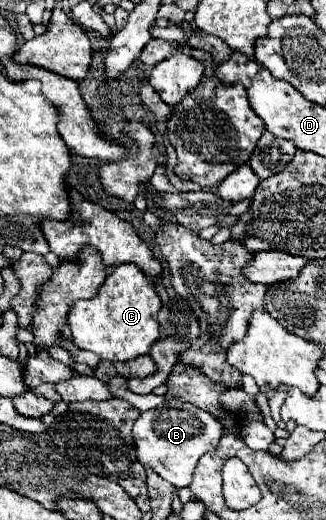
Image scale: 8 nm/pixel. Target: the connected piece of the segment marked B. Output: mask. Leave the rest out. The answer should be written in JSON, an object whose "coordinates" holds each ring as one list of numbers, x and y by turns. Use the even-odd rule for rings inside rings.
{"coordinates":[[170,400,148,412,142,412,134,422,132,438,140,464,154,470,160,478,168,480,174,488,180,490,184,486,190,486,200,456,218,446,222,438,222,424,212,414,200,410,190,402]]}

